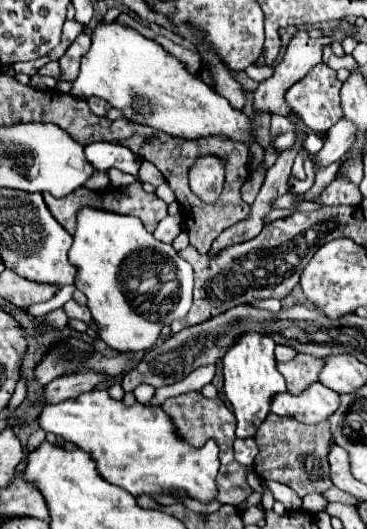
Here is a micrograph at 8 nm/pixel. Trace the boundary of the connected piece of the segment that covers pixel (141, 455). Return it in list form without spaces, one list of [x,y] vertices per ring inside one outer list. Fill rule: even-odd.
[[[93,389],[93,391],[79,395],[77,399],[67,399],[67,401],[57,403],[57,405],[43,405],[39,411],[37,423],[45,433],[59,435],[65,441],[87,451],[97,465],[97,473],[107,483],[113,483],[117,487],[127,489],[133,497],[153,495],[153,493],[167,495],[171,487],[183,489],[183,491],[187,491],[189,497],[205,501],[205,503],[213,501],[217,495],[215,477],[219,471],[219,457],[217,457],[219,449],[217,449],[215,441],[207,441],[207,445],[201,449],[191,447],[181,437],[177,437],[171,419],[163,413],[161,407],[147,407],[141,403],[135,403],[133,407],[125,407],[123,401],[111,399],[107,391]]]

